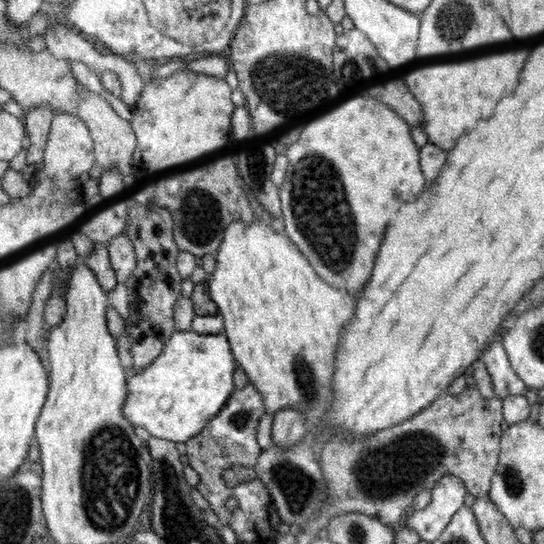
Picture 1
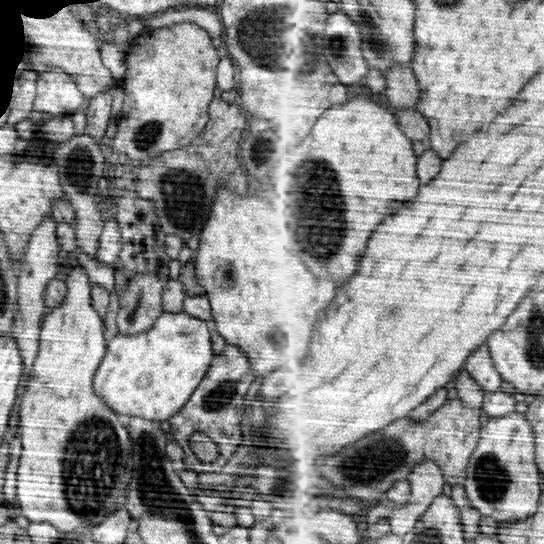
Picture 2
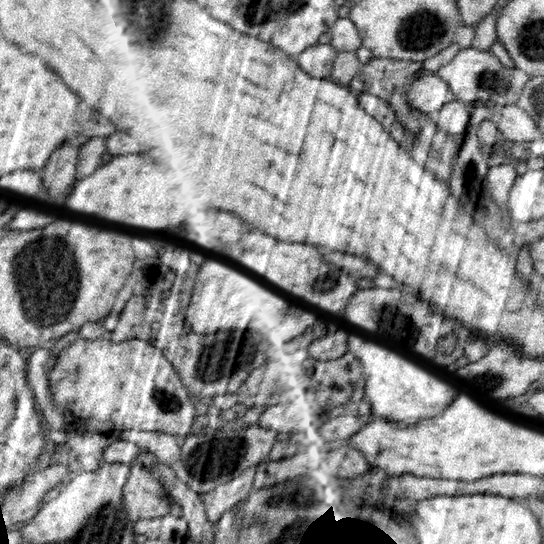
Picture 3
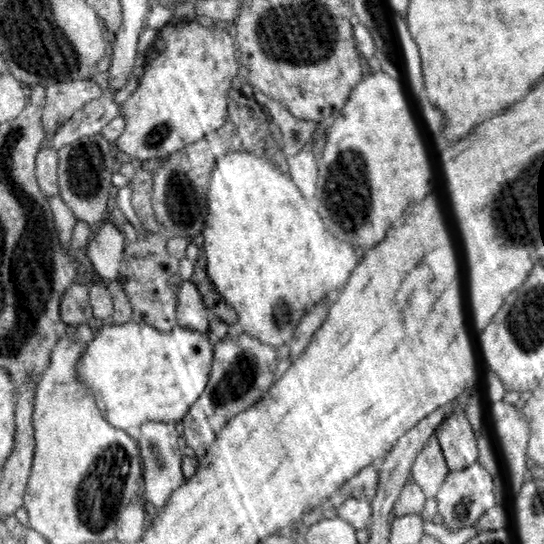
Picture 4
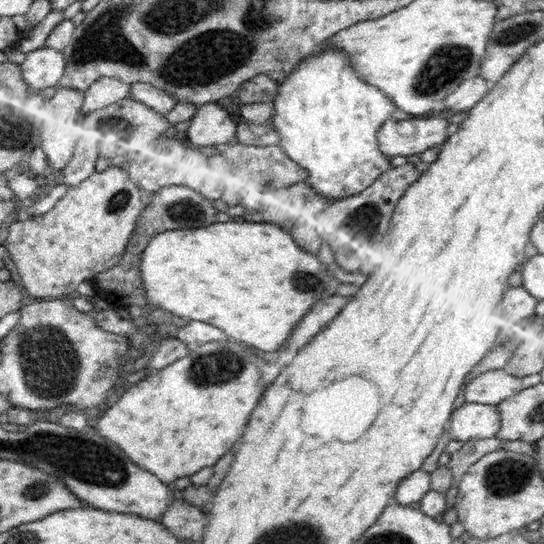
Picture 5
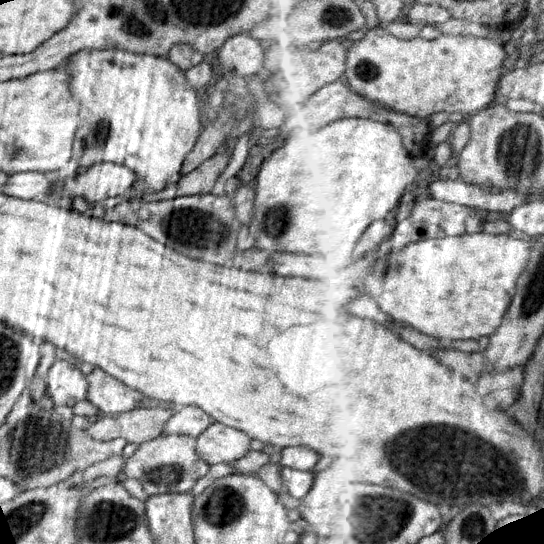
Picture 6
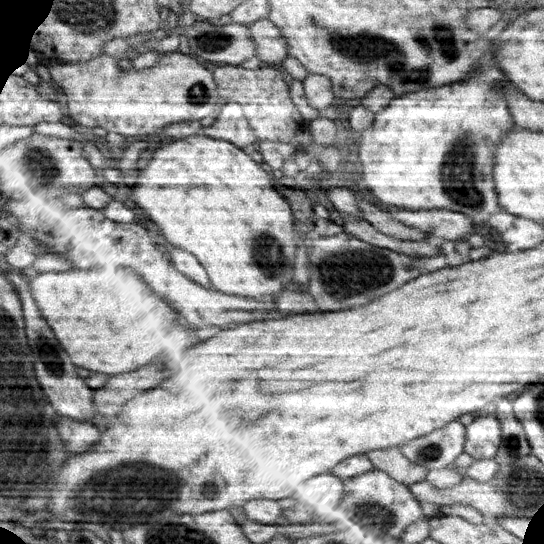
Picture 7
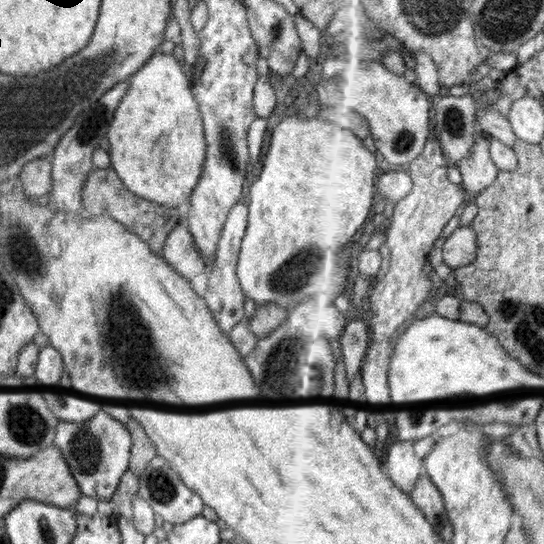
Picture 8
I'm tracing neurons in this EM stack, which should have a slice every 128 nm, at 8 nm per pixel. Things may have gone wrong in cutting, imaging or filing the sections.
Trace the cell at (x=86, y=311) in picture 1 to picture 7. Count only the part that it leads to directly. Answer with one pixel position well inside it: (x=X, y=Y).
(x=537, y=174)

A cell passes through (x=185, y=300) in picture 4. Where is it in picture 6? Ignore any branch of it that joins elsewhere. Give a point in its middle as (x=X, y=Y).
(x=200, y=181)

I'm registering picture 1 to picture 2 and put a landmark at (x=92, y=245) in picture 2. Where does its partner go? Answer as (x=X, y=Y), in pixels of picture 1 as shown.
(x=102, y=262)

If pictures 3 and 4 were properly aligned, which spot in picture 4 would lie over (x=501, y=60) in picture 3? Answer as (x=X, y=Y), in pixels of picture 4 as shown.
(x=472, y=536)

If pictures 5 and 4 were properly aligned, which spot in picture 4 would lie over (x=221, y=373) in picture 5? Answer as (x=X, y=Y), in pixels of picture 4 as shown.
(x=359, y=192)

